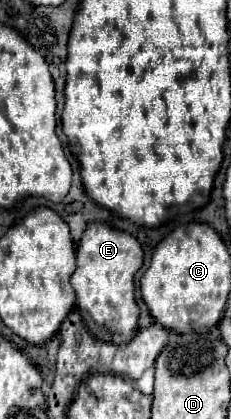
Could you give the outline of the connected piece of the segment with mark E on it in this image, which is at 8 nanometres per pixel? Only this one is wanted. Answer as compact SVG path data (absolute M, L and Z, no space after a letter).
M101 221L87 223L87 229L77 245L77 269L71 275L71 285L77 293L81 317L97 339L123 345L137 331L139 307L133 295L133 277L141 265L143 249L133 235L113 229Z

